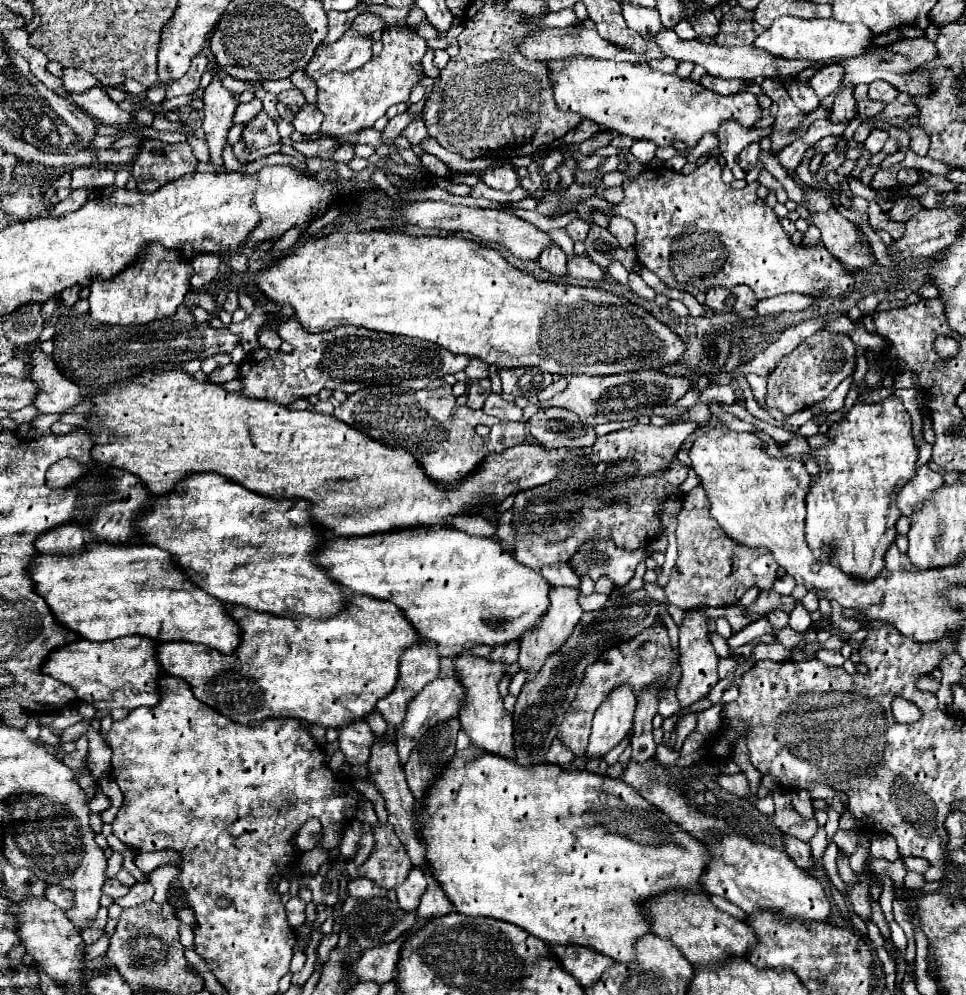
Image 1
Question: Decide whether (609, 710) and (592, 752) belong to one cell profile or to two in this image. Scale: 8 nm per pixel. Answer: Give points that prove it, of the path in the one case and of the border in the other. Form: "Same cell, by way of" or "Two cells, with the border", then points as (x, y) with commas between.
Same cell, by way of (595, 744)

